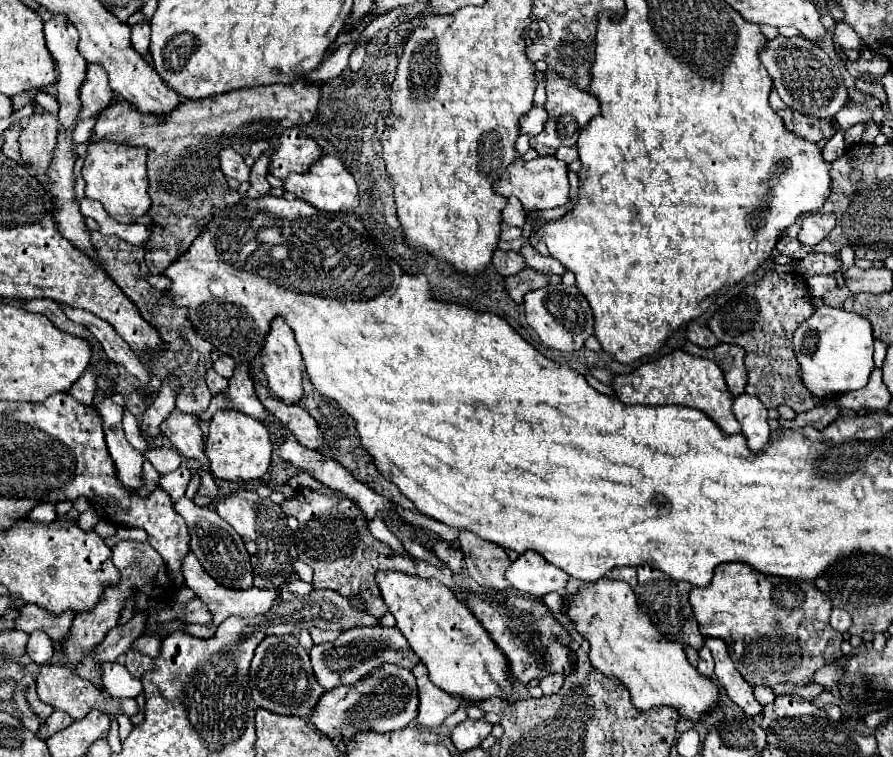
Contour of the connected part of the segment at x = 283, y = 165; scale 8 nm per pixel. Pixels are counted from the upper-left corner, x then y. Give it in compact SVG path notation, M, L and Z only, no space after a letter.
M298 128L284 130L278 142L278 150L270 156L270 174L284 180L290 172L306 172L312 162L316 162L322 156L320 146L302 136Z

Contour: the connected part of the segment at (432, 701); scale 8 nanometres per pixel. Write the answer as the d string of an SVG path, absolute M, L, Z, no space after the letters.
M424 664L412 668L416 680L418 680L418 692L420 692L420 712L414 720L418 726L424 728L438 728L452 712L458 710L462 704L460 698L452 698L452 694L444 694L438 686L432 686L428 678L428 670L424 670Z

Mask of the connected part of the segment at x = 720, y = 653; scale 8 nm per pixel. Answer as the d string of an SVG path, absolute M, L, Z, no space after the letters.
M708 638L706 646L712 652L712 658L716 662L716 680L728 694L728 698L740 706L740 710L746 716L760 716L762 714L762 704L756 702L752 686L740 676L740 672L734 668L730 656L728 656L728 646L720 638Z

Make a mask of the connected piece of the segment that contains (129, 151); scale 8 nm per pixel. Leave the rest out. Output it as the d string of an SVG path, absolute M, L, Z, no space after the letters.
M112 140L88 142L88 154L84 158L82 176L86 180L86 196L102 202L108 216L122 224L132 224L144 216L150 208L148 176L146 176L146 148L126 146Z

